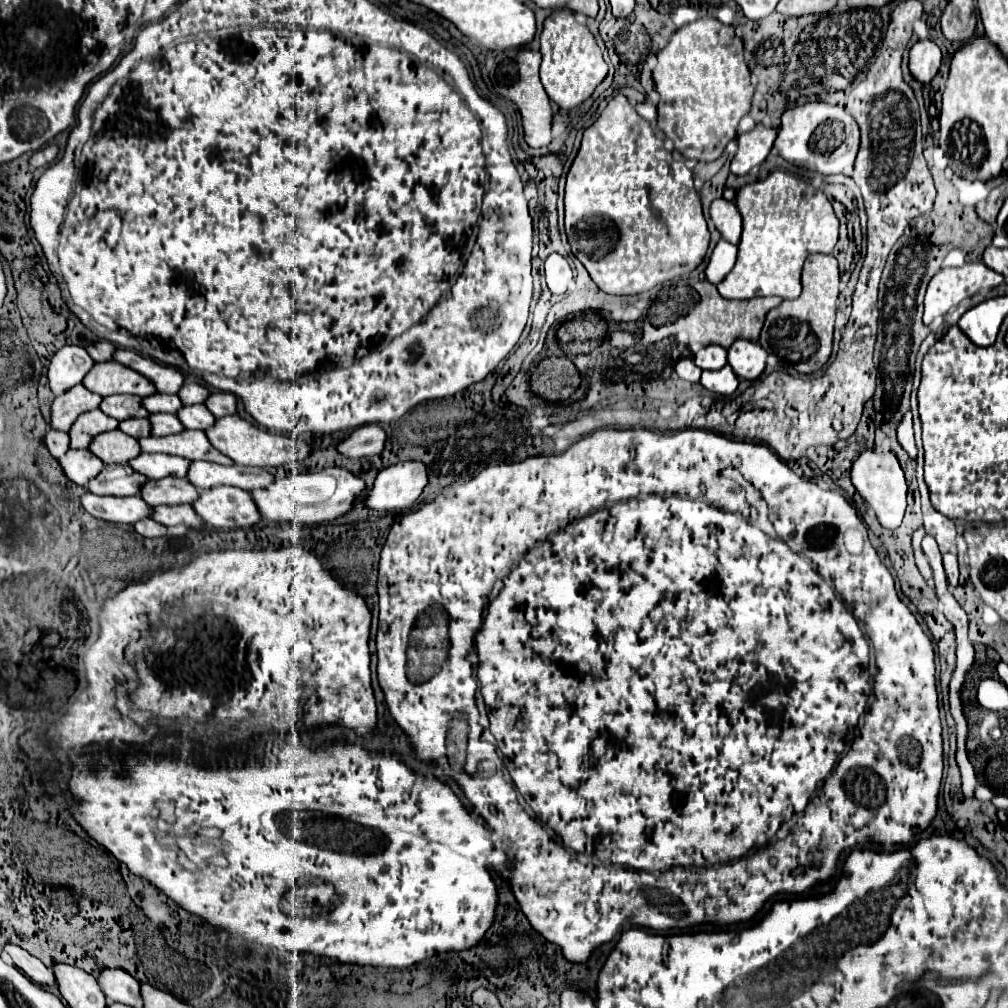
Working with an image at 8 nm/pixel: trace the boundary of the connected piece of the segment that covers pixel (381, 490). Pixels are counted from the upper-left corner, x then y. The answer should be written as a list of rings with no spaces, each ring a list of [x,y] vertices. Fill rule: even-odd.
[[[398,462],[384,468],[374,488],[366,496],[366,506],[372,510],[406,510],[412,508],[428,482],[426,466],[420,462]]]

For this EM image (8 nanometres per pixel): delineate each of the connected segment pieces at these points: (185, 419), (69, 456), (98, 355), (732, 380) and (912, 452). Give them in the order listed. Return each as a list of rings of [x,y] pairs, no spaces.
[[[192,404],[192,406],[182,406],[182,410],[176,412],[178,420],[182,422],[184,428],[196,428],[196,430],[206,430],[214,424],[214,416],[206,412],[204,404]]]
[[[72,448],[58,462],[60,462],[66,478],[80,486],[86,486],[90,482],[90,478],[94,478],[104,466],[104,462],[98,460],[90,450],[72,450]]]
[[[98,340],[94,344],[88,344],[86,350],[88,350],[88,354],[92,356],[94,362],[106,362],[106,360],[112,360],[112,354],[114,354],[116,348],[106,340]]]
[[[724,366],[718,372],[702,372],[700,382],[702,382],[702,386],[706,390],[722,394],[722,396],[730,396],[738,388],[738,378],[734,376],[734,372],[732,372],[730,366]]]
[[[910,412],[904,416],[904,420],[898,426],[898,442],[908,452],[908,456],[912,460],[916,460],[918,450],[916,450],[916,444],[914,444],[914,430],[912,430],[912,414]]]

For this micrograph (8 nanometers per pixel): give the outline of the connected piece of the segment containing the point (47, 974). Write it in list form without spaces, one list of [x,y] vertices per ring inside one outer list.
[[[6,944],[6,946],[4,946],[4,952],[10,956],[12,964],[14,964],[22,974],[26,974],[30,980],[34,980],[36,984],[50,986],[50,984],[56,982],[52,968],[44,966],[38,958],[34,958],[32,954],[28,954],[24,948],[14,946],[14,944]]]

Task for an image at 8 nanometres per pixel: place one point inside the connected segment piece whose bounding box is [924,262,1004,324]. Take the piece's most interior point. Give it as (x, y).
(950, 286)

